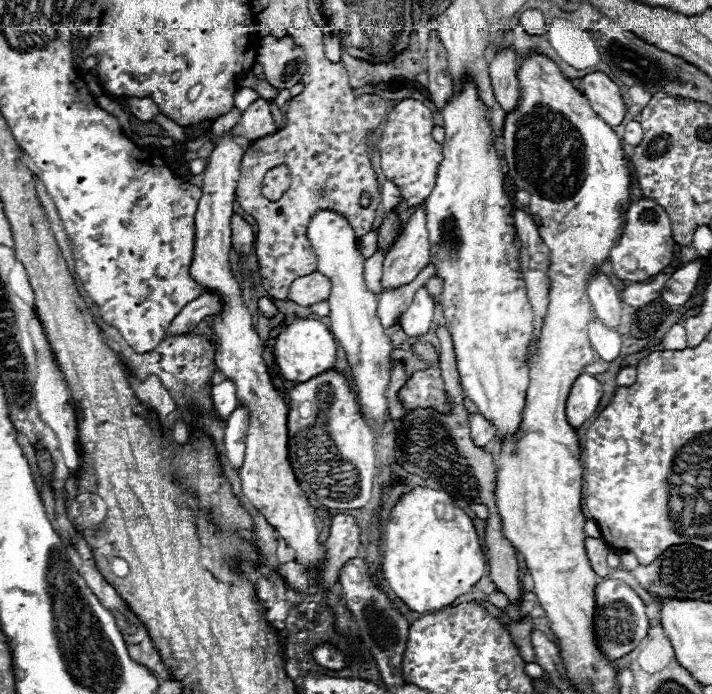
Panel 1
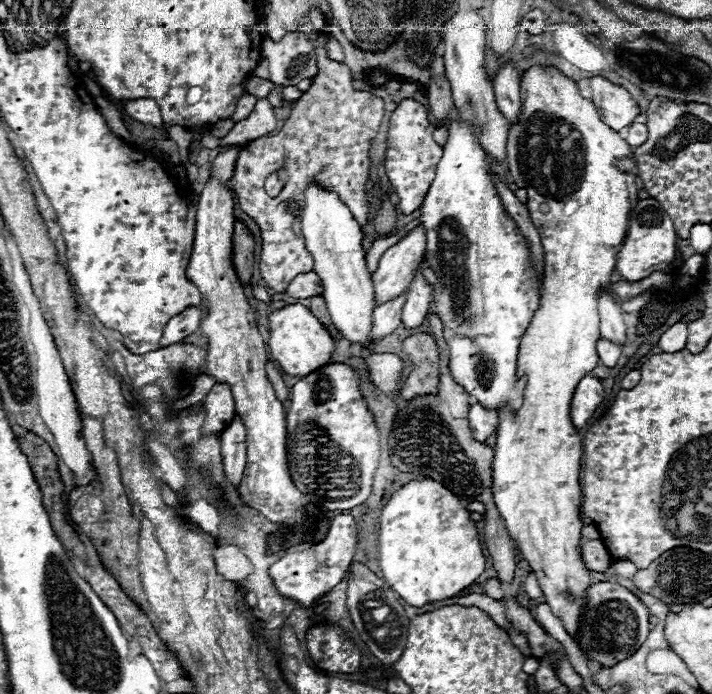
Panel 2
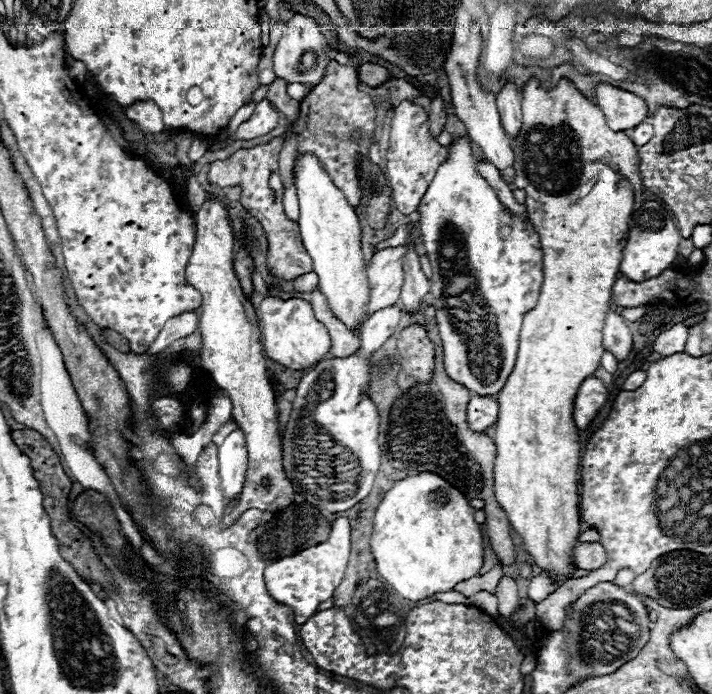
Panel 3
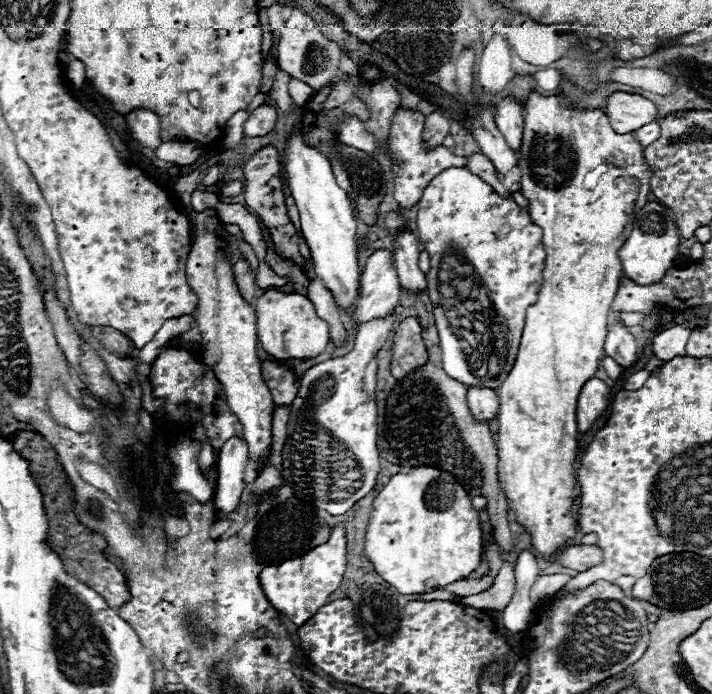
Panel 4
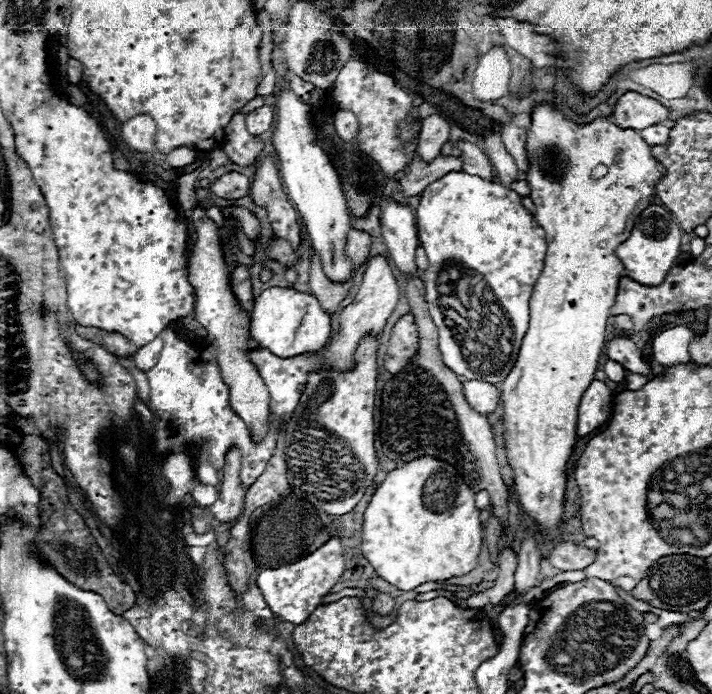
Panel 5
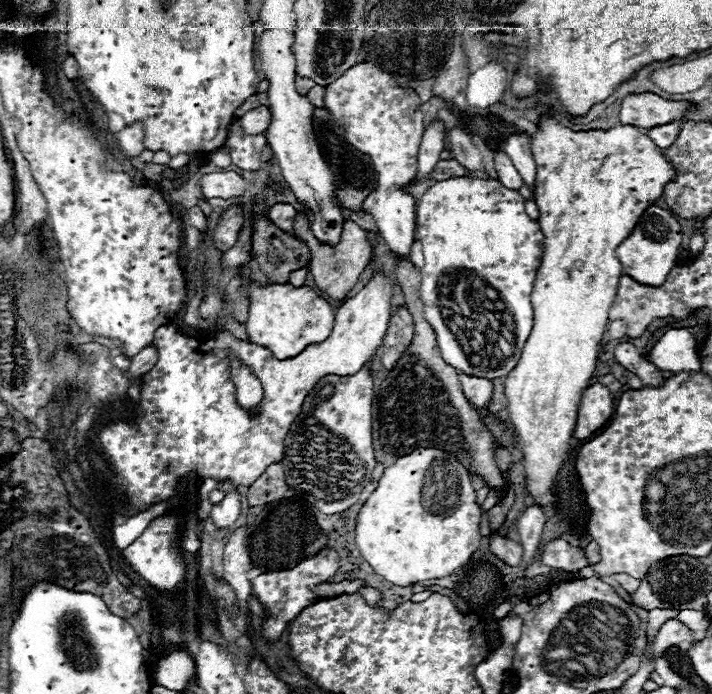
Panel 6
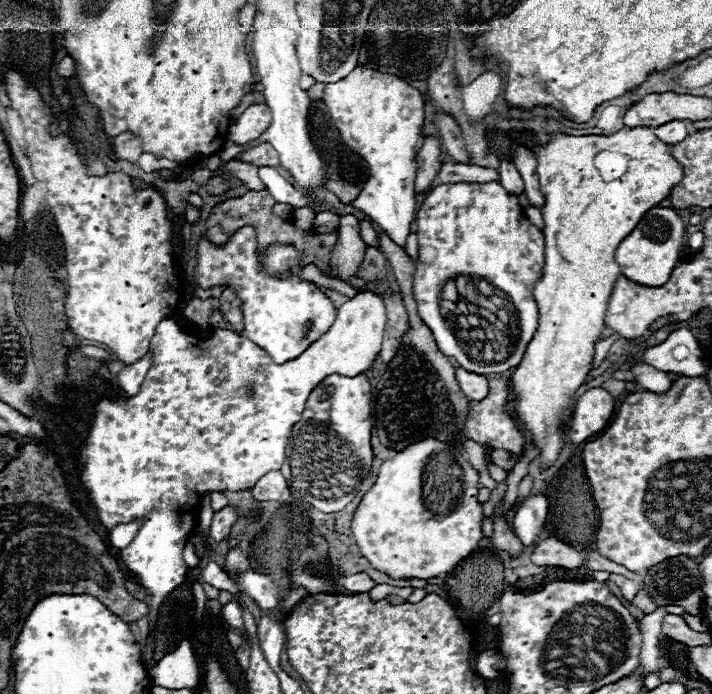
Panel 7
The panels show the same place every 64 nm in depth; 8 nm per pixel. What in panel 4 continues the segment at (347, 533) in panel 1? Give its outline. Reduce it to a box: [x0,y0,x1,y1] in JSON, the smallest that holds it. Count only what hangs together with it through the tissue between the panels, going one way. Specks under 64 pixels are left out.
[260,524,348,626]

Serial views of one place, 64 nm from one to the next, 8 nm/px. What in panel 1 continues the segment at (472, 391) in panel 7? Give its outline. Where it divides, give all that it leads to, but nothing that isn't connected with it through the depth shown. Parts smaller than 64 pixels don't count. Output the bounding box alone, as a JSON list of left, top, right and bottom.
[470,414,494,448]

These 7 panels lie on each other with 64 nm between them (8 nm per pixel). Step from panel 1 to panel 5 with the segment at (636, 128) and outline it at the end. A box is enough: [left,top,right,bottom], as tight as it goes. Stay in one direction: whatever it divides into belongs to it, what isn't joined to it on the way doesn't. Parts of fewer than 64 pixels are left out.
[640,124,668,144]

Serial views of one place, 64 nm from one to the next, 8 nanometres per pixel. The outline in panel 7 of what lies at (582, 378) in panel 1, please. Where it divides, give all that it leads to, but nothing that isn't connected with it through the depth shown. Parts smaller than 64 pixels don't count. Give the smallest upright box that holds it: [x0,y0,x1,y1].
[568,388,616,444]

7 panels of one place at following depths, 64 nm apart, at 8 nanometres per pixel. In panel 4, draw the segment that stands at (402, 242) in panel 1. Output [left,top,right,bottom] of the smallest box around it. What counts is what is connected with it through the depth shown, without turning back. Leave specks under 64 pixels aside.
[352,250,400,324]

